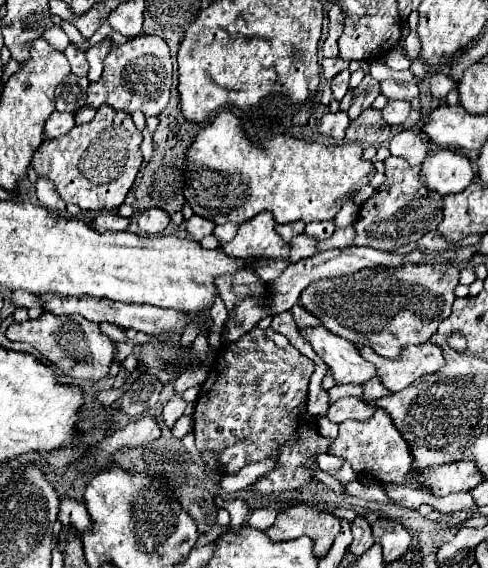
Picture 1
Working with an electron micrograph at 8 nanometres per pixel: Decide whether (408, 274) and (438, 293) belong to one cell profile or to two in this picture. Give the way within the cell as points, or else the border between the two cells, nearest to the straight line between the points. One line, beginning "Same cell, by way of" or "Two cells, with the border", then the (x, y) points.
Same cell, by way of (437, 291)

